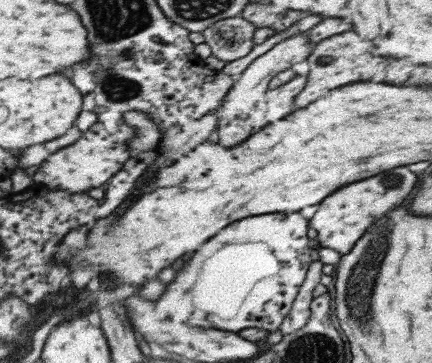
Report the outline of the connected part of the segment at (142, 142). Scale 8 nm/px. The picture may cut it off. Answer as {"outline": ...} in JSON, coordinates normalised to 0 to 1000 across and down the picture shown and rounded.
{"outline":[[[308,300],[287,309],[282,320],[287,336],[315,358],[315,372],[296,391],[306,419],[336,419],[366,402],[375,364],[347,314]]]}

